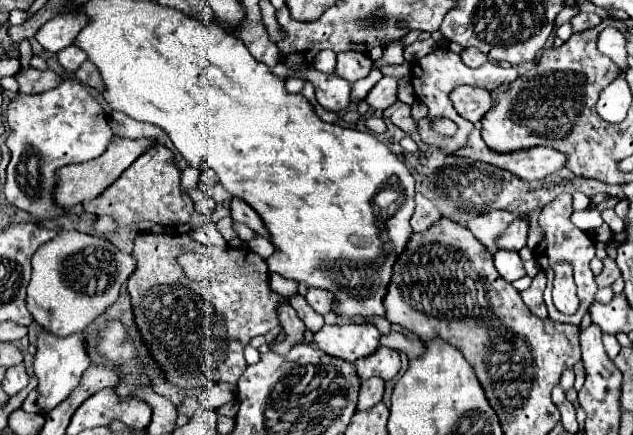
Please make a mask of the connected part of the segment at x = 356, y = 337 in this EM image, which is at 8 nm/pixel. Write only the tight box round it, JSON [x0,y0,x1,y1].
[314,324,380,362]

